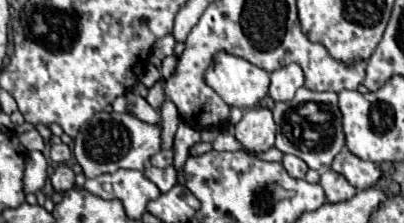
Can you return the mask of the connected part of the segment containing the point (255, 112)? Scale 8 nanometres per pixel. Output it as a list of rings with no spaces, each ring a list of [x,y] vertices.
[[[251,108],[243,112],[243,118],[233,126],[233,136],[249,154],[267,152],[275,142],[275,122],[267,108]]]

